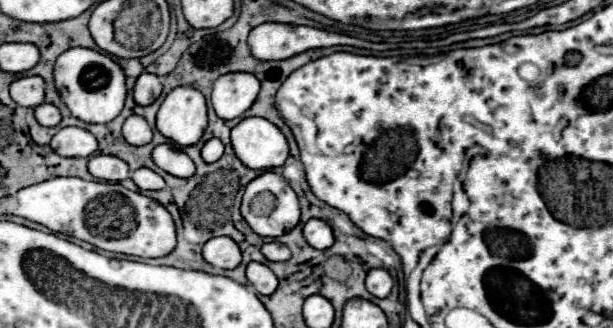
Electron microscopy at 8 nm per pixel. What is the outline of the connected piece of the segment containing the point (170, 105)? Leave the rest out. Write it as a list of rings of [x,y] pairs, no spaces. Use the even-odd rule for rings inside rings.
[[[179,86],[171,90],[159,112],[157,130],[175,144],[197,144],[207,128],[207,102],[205,96],[191,86]]]

